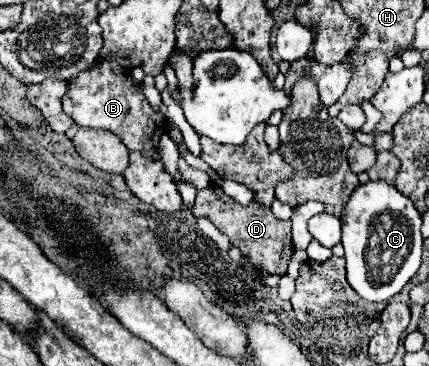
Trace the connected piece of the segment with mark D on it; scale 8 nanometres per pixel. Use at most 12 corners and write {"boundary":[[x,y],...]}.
{"boundary":[[220,187],[198,191],[192,213],[228,235],[258,271],[286,275],[290,221],[240,205]]}

